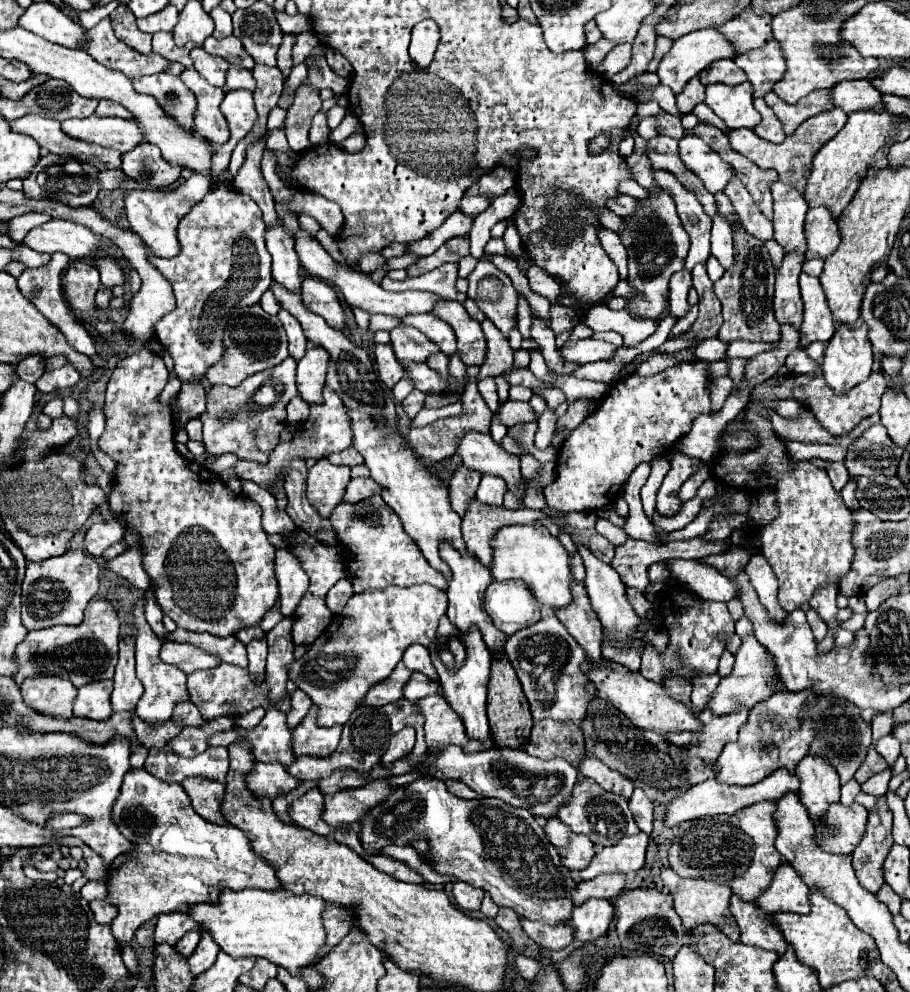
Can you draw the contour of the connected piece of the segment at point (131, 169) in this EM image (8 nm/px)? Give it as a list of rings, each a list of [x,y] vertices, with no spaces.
[[[140,142],[130,152],[122,154],[122,170],[126,176],[138,180],[146,188],[160,188],[174,184],[180,178],[182,168],[168,164],[160,148],[150,142]]]

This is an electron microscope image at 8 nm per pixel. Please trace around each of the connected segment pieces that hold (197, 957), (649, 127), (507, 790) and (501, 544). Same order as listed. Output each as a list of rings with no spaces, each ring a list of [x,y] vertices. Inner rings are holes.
[[[204,930],[202,938],[200,938],[200,942],[198,942],[198,946],[196,946],[194,954],[192,954],[192,958],[188,958],[192,974],[198,976],[198,974],[206,972],[208,968],[212,968],[214,962],[216,962],[216,954],[218,952],[220,952],[220,948],[216,946],[212,934],[208,930]]]
[[[656,116],[642,118],[640,126],[638,126],[638,134],[642,134],[642,138],[646,138],[646,140],[654,138],[658,134],[658,130],[656,130]]]
[[[448,746],[448,750],[440,752],[438,756],[426,754],[424,762],[418,764],[430,768],[430,774],[434,778],[446,780],[446,778],[456,778],[468,784],[478,796],[492,796],[500,798],[510,806],[526,808],[534,816],[544,816],[552,818],[558,808],[562,808],[570,796],[572,788],[578,780],[576,768],[566,762],[564,758],[554,758],[554,760],[540,760],[524,750],[484,750],[484,752],[474,752],[474,754],[464,754],[458,746]],[[510,770],[518,770],[516,774],[510,774]]]
[[[534,524],[506,526],[496,532],[492,546],[494,546],[494,564],[490,568],[492,578],[500,582],[502,580],[526,582],[542,610],[554,610],[572,604],[570,556],[548,530],[538,530],[534,528]]]

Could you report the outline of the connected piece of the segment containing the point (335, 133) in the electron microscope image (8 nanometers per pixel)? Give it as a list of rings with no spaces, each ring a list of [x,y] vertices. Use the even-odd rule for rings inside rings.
[[[350,112],[350,114],[346,114],[346,118],[342,120],[342,124],[340,124],[340,126],[336,126],[336,128],[332,130],[330,140],[332,140],[334,144],[340,144],[344,138],[348,138],[348,136],[354,132],[356,124],[358,124],[358,118],[356,118],[352,112]]]

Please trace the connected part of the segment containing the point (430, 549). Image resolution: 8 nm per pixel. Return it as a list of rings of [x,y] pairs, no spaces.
[[[356,410],[348,412],[350,426],[352,426],[352,446],[364,456],[364,464],[370,470],[370,478],[376,480],[384,490],[382,498],[384,502],[400,516],[402,526],[406,534],[418,544],[420,552],[428,560],[428,564],[444,574],[446,582],[452,580],[452,572],[448,564],[440,558],[440,544],[448,542],[456,552],[466,554],[466,544],[462,540],[460,530],[460,516],[450,508],[448,502],[448,488],[408,450],[408,444],[404,442],[402,434],[394,434],[390,428],[380,428],[372,424],[372,420],[366,414],[360,414]]]

